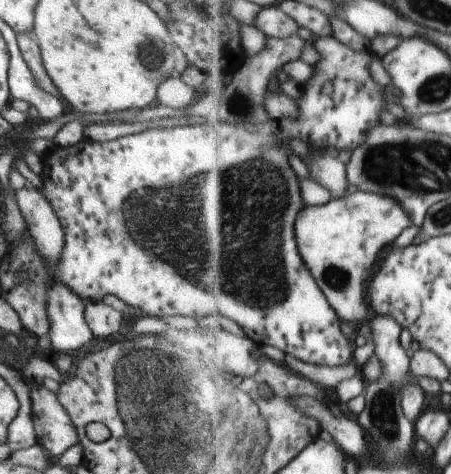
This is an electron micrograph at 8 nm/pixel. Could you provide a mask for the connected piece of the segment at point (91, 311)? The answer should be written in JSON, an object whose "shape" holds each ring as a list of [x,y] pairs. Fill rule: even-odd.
{"shape":[[[101,301],[85,304],[84,321],[92,336],[107,338],[119,330],[124,319],[121,313]]]}

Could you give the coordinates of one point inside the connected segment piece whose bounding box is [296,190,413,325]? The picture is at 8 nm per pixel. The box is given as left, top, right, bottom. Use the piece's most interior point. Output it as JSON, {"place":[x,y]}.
{"place":[341,241]}

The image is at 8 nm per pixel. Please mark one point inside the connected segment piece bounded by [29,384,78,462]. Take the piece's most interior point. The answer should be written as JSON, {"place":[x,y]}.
{"place":[54,432]}

